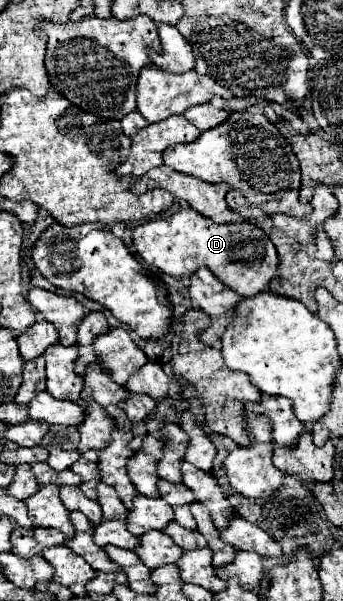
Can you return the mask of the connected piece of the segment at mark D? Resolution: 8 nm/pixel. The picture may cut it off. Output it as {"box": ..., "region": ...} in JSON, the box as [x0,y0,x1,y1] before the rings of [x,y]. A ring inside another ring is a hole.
{"box":[133,208,279,298],"region":[[[181,208],[169,218],[155,218],[139,224],[133,230],[133,246],[147,264],[175,278],[188,278],[199,266],[207,266],[225,286],[233,288],[243,298],[265,292],[269,282],[279,274],[277,250],[261,228],[249,222],[215,224],[191,208]]]}

